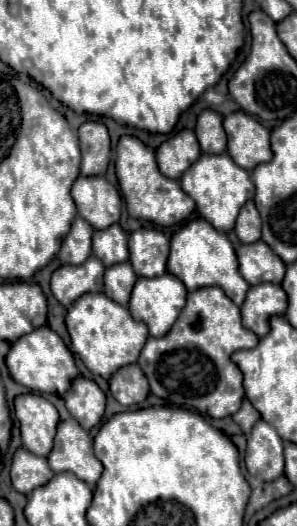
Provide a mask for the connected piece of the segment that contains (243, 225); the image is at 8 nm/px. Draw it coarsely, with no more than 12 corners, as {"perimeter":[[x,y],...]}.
{"perimeter":[[252,199],[240,209],[234,231],[242,243],[260,239],[260,215]]}

